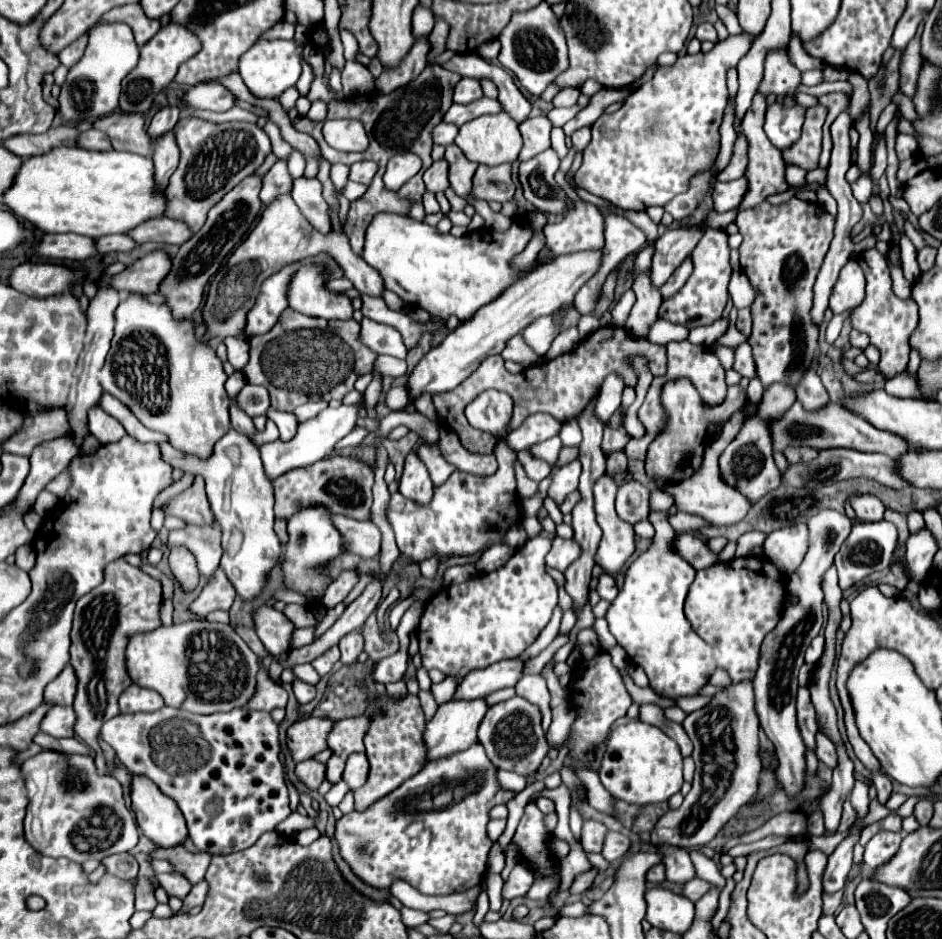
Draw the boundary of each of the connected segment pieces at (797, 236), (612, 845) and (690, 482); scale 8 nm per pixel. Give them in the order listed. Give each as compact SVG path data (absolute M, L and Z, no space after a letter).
M796 196L778 206L762 202L754 210L738 212L736 216L738 230L744 236L740 244L742 272L756 290L750 306L754 326L748 342L754 350L758 378L764 390L774 382L796 388L806 372L816 368L818 326L814 326L810 316L812 286L834 238L834 222L836 218L820 204L804 202Z
M608 832L606 836L606 842L604 842L604 848L602 848L602 856L608 860L608 862L616 862L616 860L622 860L630 850L630 842L626 836L618 834L618 832Z
M740 410L740 412L734 412L732 418L728 418L726 426L722 428L722 434L706 448L704 462L702 462L702 466L700 466L698 472L694 472L690 478L682 480L678 486L674 486L674 484L666 486L666 492L670 492L670 494L676 496L678 510L688 512L688 514L696 514L696 516L704 518L710 526L716 526L716 528L720 528L720 526L732 526L732 524L740 522L748 514L748 510L750 510L750 502L746 498L742 498L742 494L738 494L738 490L734 490L732 486L726 486L726 482L722 482L720 472L718 472L718 458L724 452L724 448L728 446L728 442L734 440L734 436L738 434L738 430L742 428L745 416L746 414Z

